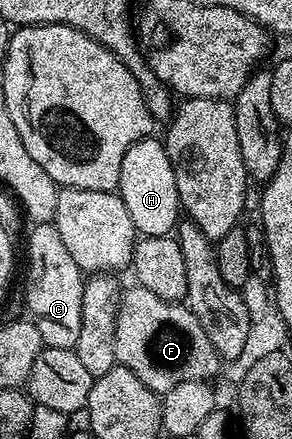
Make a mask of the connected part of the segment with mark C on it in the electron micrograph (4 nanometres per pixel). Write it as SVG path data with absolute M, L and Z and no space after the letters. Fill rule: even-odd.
M54 223L36 224L30 229L31 237L27 240L27 285L23 288L23 300L27 303L26 315L37 326L44 345L48 348L74 348L81 335L81 302L85 273L73 262L61 234L57 234Z

